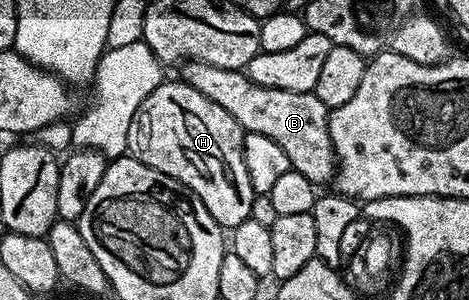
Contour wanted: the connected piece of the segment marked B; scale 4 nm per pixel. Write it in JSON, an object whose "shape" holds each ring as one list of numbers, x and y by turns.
{"shape":[[199,60,185,61,181,65,180,71,182,71,180,73,182,83,192,86,192,90,200,90,200,94,204,94,204,98,212,98,212,102,216,102,216,106,224,106,224,110,228,110,228,114,232,114,232,118,236,118,243,133,255,132,264,134,264,138,272,138,272,142,276,142,276,146,280,146,280,150,284,150,284,154,288,154,291,169,304,174,304,178,308,178,308,182,322,186,322,184,329,185,333,181,336,161,332,138,328,134,330,118,324,102,320,102,320,98,316,98,314,92,276,90,272,86,260,86,256,82,252,82,245,71,224,70,220,66,208,66,208,62]]}

